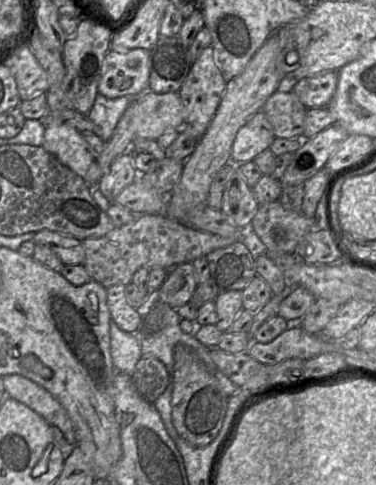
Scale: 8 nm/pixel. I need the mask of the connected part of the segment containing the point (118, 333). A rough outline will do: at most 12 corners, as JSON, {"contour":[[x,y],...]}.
{"contour":[[111,321],[114,366],[130,376],[142,356],[139,336]]}

